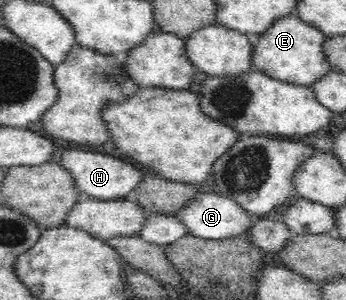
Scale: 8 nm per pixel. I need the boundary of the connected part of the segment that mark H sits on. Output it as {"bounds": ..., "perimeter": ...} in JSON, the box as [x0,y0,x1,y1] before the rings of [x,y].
{"bounds":[60,149,145,200],"perimeter":[[[77,149],[65,150],[60,164],[71,174],[75,182],[75,188],[83,198],[96,198],[99,200],[122,199],[133,191],[145,176],[133,164],[124,162],[109,154]]]}

